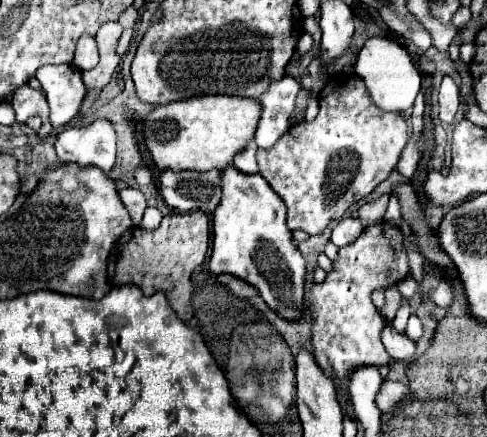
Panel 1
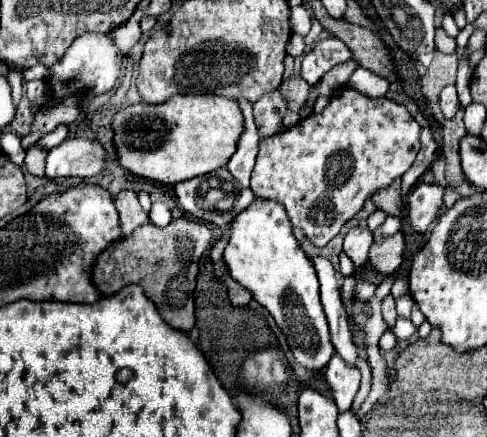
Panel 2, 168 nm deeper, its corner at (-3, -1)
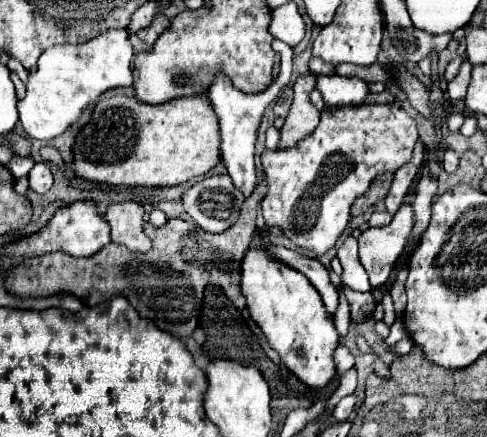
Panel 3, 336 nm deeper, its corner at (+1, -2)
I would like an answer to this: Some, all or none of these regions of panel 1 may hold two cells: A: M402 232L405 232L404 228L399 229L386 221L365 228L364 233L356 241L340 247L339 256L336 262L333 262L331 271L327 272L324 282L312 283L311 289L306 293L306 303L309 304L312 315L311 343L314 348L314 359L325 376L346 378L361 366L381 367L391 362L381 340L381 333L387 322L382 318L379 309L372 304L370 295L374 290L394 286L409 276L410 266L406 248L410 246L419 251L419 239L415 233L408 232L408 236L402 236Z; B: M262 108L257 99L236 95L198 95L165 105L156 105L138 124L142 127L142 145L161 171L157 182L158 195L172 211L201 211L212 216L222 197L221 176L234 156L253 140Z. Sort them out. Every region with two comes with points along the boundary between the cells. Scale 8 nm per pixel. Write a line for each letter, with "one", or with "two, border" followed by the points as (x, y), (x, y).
A: one
B: two, border (222, 169), (191, 169), (161, 171)

